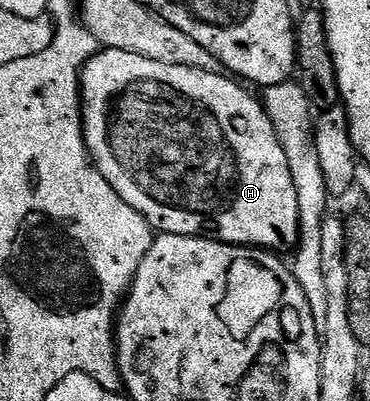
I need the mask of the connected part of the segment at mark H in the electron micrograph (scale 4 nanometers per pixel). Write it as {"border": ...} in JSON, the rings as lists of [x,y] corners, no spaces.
{"border":[[[114,48],[98,50],[81,69],[81,127],[85,130],[85,147],[89,149],[96,168],[117,191],[119,198],[123,198],[127,206],[139,210],[139,214],[143,214],[158,233],[167,236],[204,236],[218,240],[220,244],[240,244],[243,248],[263,248],[281,254],[284,248],[292,249],[296,245],[301,231],[295,182],[291,178],[291,166],[287,166],[287,154],[283,154],[283,146],[275,134],[275,126],[271,126],[271,118],[265,113],[264,103],[258,97],[256,100],[248,92],[248,87],[240,86],[245,87],[221,72],[195,70],[191,66],[167,66],[167,62],[155,62],[151,58],[127,54]]]}

